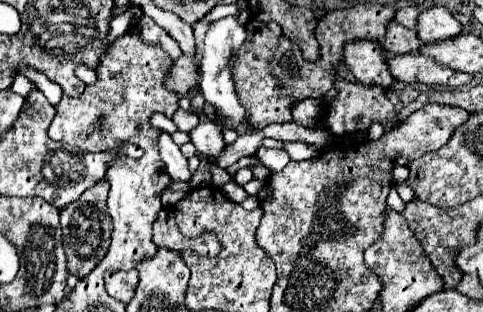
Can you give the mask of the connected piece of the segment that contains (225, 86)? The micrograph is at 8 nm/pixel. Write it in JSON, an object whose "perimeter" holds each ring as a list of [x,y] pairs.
{"perimeter":[[[235,16],[217,20],[217,22],[211,24],[211,28],[205,34],[205,50],[203,50],[203,56],[201,56],[201,62],[199,62],[201,92],[203,92],[205,100],[217,108],[217,114],[221,116],[221,122],[225,122],[227,126],[235,126],[235,124],[241,124],[241,122],[247,124],[245,108],[241,108],[239,98],[233,90],[233,74],[231,74],[233,56],[239,50],[243,40],[245,40],[245,28],[235,20]]]}

